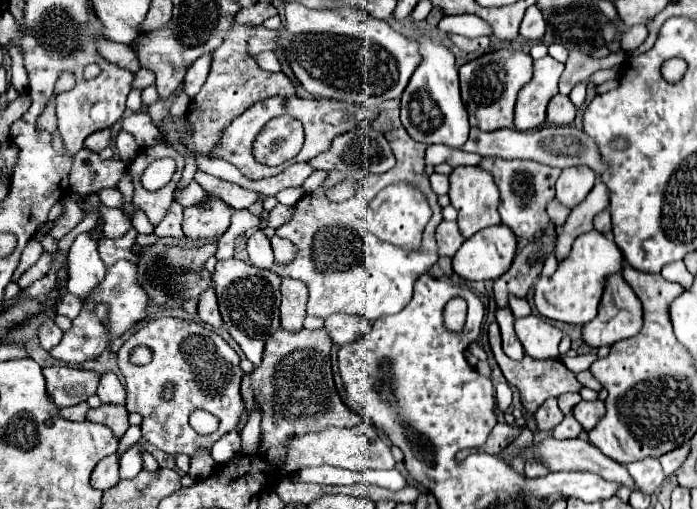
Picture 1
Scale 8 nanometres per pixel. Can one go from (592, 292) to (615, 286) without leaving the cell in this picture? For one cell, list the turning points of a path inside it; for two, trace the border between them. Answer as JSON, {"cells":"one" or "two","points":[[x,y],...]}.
{"cells":"two","points":[[582,326],[596,318],[608,277],[621,273]]}

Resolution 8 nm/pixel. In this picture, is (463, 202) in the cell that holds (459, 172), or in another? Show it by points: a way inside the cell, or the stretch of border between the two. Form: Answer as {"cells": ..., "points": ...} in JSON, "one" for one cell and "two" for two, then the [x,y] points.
{"cells":"one","points":[[468,199]]}

